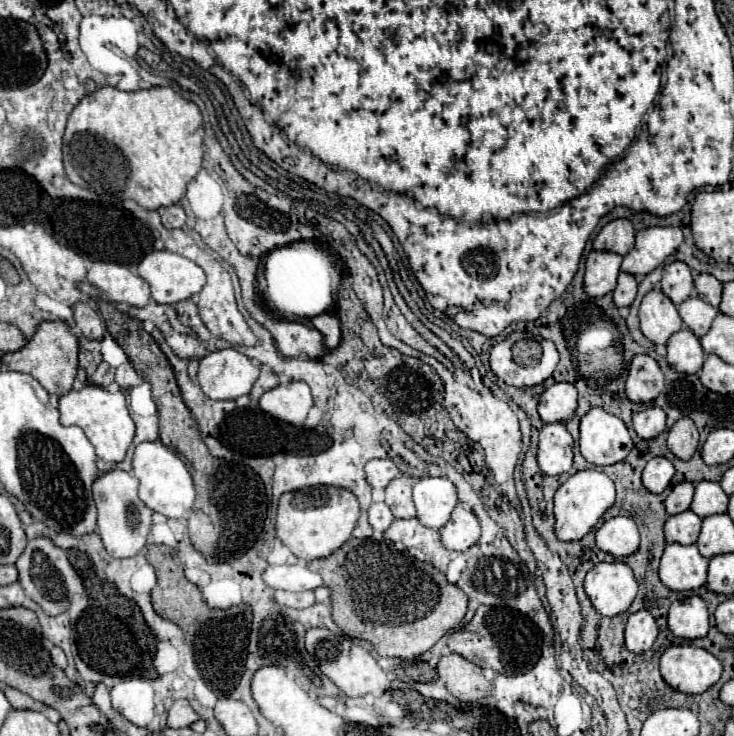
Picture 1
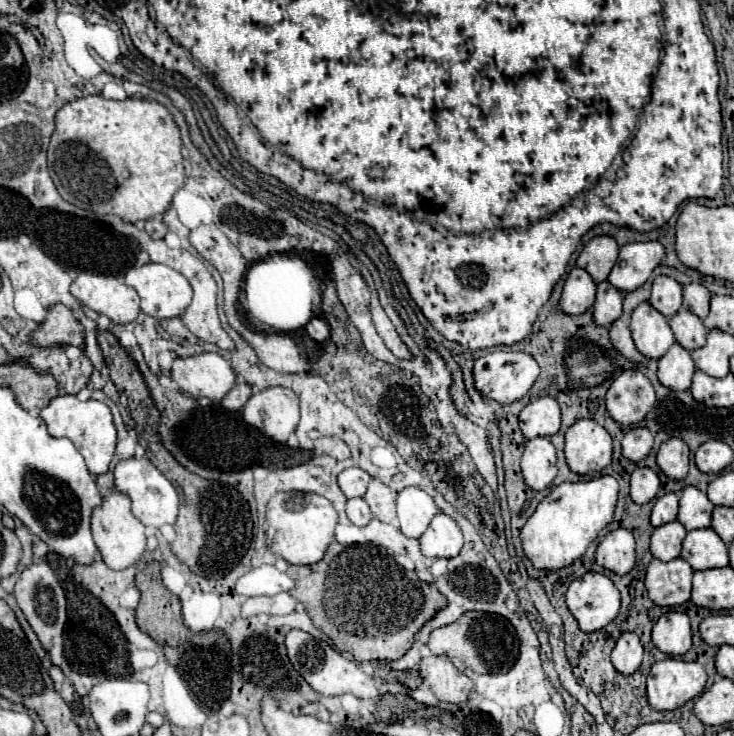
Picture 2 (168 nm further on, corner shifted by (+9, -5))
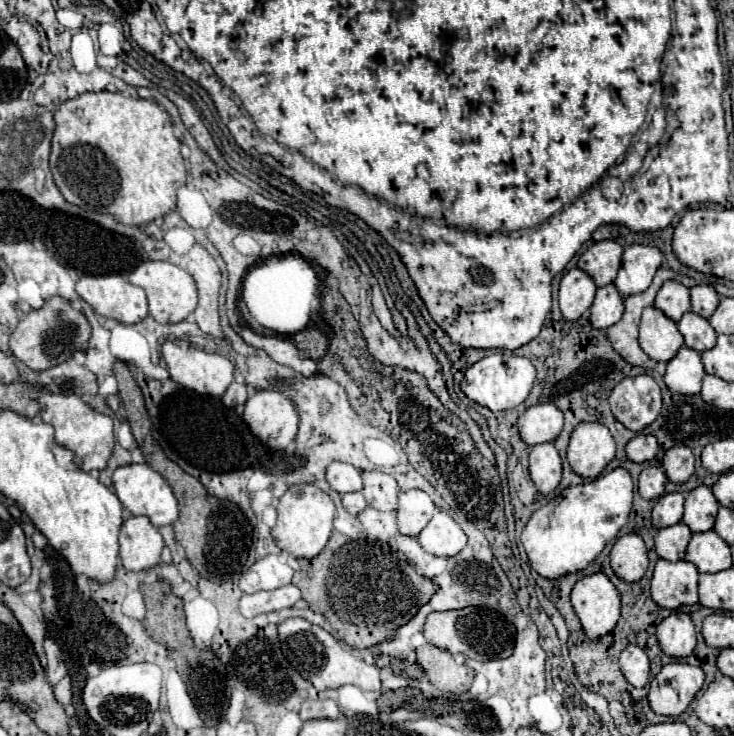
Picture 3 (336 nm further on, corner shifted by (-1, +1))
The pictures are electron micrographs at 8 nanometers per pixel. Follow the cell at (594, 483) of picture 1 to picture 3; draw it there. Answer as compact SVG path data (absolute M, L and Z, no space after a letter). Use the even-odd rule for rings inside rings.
M617 467L589 483L563 489L555 499L537 509L527 521L521 543L531 567L545 579L559 579L587 569L625 525L633 501L633 481L627 469Z

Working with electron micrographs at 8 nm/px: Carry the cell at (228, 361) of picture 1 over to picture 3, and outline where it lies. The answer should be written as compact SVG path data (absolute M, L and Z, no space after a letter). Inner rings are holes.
M165 341L163 343L163 359L167 363L167 371L171 379L187 389L197 391L199 395L211 395L211 397L221 397L233 381L233 363L217 353L205 353L197 347L179 347L175 341Z

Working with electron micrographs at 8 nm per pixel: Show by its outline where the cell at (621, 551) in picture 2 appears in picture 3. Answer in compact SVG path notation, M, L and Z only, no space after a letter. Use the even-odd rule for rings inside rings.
M629 533L617 539L617 543L611 549L611 567L621 581L639 581L645 575L647 565L647 549L639 535Z

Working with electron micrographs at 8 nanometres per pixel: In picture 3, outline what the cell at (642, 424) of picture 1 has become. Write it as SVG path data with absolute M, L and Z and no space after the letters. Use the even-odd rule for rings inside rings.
M639 433L637 437L633 437L627 447L625 447L627 459L631 459L633 463L643 463L643 461L651 461L657 453L657 439L653 435L645 435Z

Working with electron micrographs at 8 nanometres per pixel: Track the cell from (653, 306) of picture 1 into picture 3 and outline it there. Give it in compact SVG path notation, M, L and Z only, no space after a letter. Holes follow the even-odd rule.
M647 307L639 325L639 345L653 361L667 363L683 345L683 335L659 309Z

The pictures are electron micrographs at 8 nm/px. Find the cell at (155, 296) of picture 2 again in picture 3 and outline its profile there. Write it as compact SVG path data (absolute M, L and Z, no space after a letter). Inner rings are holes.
M145 261L129 275L129 281L147 293L149 315L161 325L185 321L197 307L197 289L193 277L169 261Z

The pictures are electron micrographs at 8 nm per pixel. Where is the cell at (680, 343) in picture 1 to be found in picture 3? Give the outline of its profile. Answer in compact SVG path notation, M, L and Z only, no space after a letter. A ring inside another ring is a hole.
M685 345L679 349L679 353L667 363L665 371L665 385L671 393L679 395L697 395L701 391L701 379L703 379L703 363L699 353L693 349L687 349Z

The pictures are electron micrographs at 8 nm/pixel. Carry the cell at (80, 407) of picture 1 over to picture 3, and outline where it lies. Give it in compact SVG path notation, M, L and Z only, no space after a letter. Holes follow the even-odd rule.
M43 393L37 401L41 405L41 413L39 413L41 421L55 427L55 443L75 453L73 461L79 465L79 469L89 473L89 471L101 471L107 467L107 461L115 447L111 417L93 411L87 403L83 403L81 397L73 393L69 395Z

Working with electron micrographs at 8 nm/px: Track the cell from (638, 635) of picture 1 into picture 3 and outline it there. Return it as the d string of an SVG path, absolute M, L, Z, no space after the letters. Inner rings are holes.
M629 645L623 649L621 657L619 657L619 667L621 673L625 675L625 679L633 685L633 687L645 687L649 681L649 659L645 649L637 647L637 645Z

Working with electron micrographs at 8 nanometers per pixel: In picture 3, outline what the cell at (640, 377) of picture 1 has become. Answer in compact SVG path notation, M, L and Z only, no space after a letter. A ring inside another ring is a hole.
M649 375L625 377L611 391L609 405L621 425L639 433L661 413L661 389Z

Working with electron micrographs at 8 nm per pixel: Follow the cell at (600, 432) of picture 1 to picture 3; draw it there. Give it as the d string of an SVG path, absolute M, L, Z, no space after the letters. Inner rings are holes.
M581 423L571 433L567 461L583 479L595 479L615 457L615 439L601 423Z

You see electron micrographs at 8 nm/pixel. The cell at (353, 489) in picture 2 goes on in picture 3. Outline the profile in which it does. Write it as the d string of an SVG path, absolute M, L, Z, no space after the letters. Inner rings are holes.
M331 463L327 467L325 479L333 491L339 495L351 493L351 491L361 491L363 489L363 479L359 477L359 469L349 465L349 463Z

